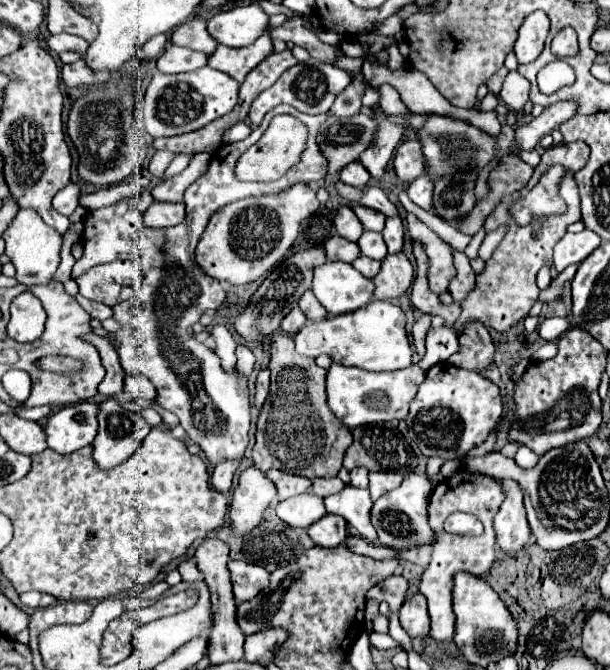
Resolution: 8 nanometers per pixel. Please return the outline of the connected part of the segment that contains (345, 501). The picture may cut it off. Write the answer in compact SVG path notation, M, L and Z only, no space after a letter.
M347 484L343 492L324 498L324 505L329 514L343 516L361 534L361 538L377 538L371 524L373 500L369 496L369 490L353 488Z

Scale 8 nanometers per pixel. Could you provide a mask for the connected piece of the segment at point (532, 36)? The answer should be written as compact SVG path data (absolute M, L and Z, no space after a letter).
M537 10L525 18L523 26L519 28L519 38L515 42L515 48L513 48L519 64L529 64L541 54L547 32L549 32L549 18L545 12Z

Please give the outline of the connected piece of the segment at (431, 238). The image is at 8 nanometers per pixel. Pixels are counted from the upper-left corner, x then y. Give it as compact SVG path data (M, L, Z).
M407 214L407 230L411 240L419 240L429 256L429 286L435 294L445 294L455 274L453 248L443 242L431 228L427 228L417 216Z

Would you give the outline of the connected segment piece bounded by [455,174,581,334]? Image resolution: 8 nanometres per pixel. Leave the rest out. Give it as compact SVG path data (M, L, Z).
M567 174L567 180L561 188L561 194L567 202L567 214L559 218L543 218L539 222L533 222L525 228L515 226L515 222L509 226L509 214L507 206L515 200L515 194L505 196L501 204L485 218L485 222L505 222L505 238L499 244L499 248L493 252L493 256L487 260L485 272L477 274L477 284L471 290L471 294L461 302L461 316L455 322L457 333L460 334L463 326L467 326L473 320L479 320L483 326L491 326L495 330L509 330L515 322L523 320L535 300L539 298L539 288L535 284L535 276L543 266L553 264L553 246L565 236L567 226L581 220L581 208L579 208L579 190L577 184L573 182L573 176Z

